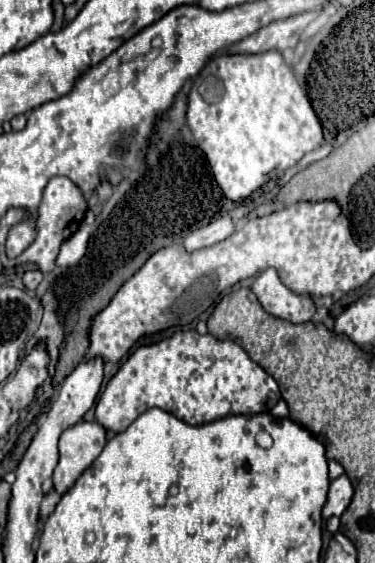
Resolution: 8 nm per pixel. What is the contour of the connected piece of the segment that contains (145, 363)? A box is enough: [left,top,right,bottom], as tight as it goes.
[95,330,281,432]

